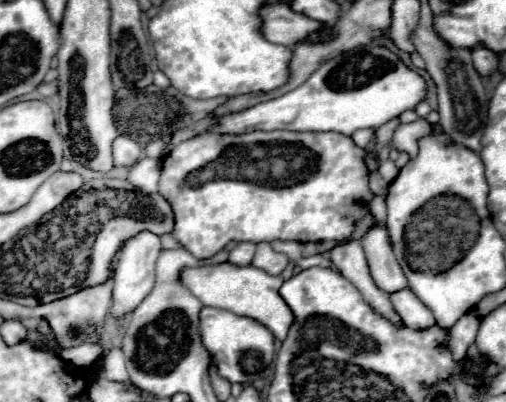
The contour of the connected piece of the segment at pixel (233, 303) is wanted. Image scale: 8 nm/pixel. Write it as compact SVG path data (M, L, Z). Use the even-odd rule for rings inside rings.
M218 262L218 264L204 264L194 268L182 268L180 282L204 304L212 308L226 309L237 315L260 322L266 326L276 340L286 338L286 330L290 328L290 322L294 316L290 314L290 308L282 302L278 294L278 286L282 286L280 276L272 276L256 266L238 266L232 262Z

